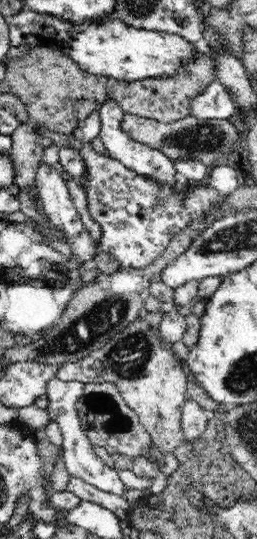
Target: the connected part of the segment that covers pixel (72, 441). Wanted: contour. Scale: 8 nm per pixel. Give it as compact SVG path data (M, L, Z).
M52 378L46 383L46 396L48 396L47 411L49 412L52 423L58 427L63 436L60 447L62 448L62 459L66 465L66 470L71 476L81 476L86 483L94 484L94 487L105 491L111 495L124 497L127 488L118 477L116 469L106 465L98 455L93 452L93 444L86 436L82 428L78 411L76 411L76 402L83 392L83 383L78 381L64 382L59 378Z

